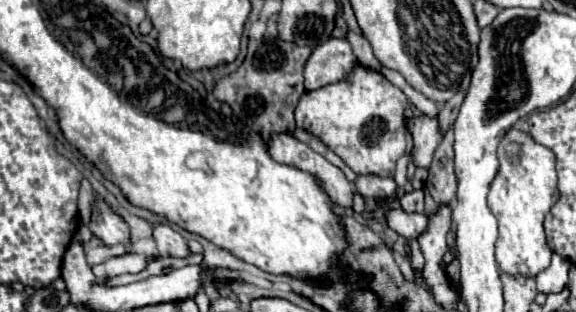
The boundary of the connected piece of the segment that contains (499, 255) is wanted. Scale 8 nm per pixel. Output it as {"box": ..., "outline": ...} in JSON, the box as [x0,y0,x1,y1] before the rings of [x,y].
{"box":[488,127,558,277],"outline":[[[512,127],[498,145],[498,161],[500,169],[488,191],[488,207],[498,219],[496,261],[504,273],[520,275],[526,267],[528,277],[534,277],[550,265],[552,257],[542,221],[558,199],[556,155],[548,147],[536,143],[530,133]]]}

